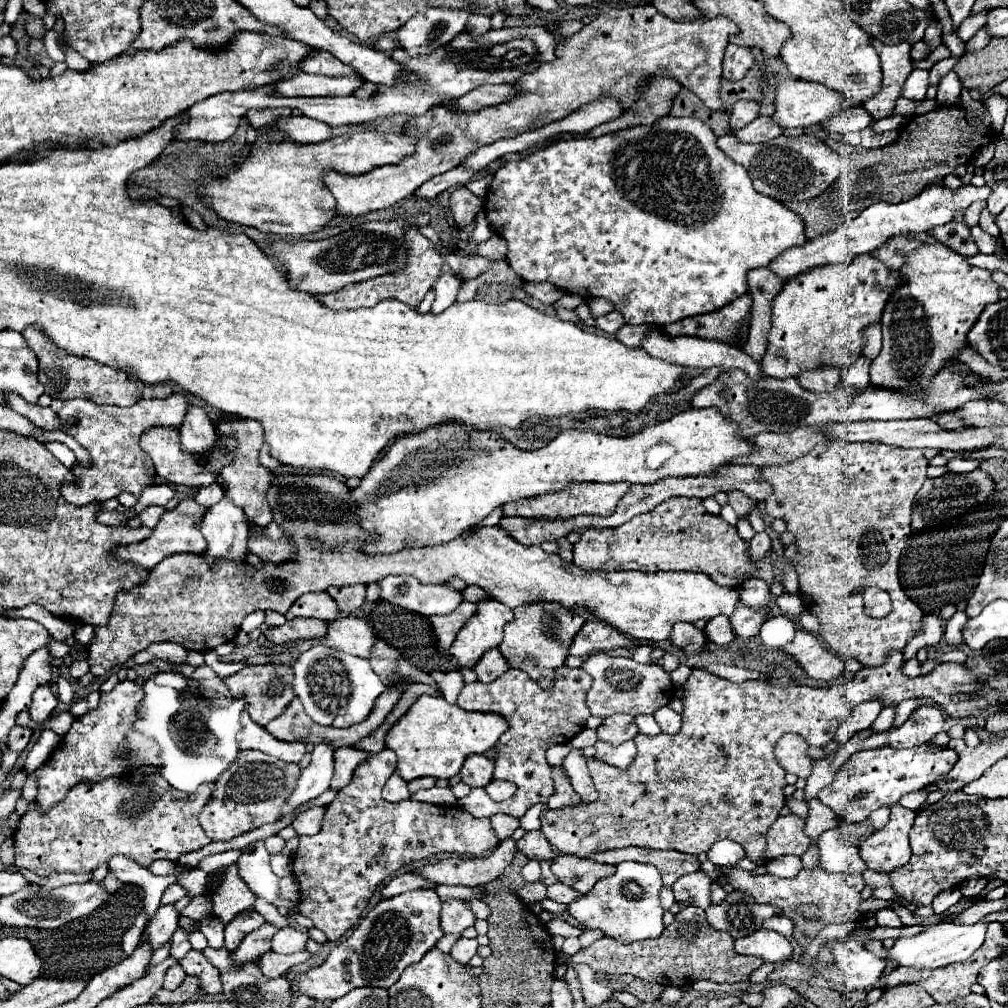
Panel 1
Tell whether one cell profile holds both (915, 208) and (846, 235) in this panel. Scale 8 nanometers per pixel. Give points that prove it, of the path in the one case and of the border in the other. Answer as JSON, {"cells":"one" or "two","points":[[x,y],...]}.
{"cells":"one","points":[[874,220],[867,231]]}

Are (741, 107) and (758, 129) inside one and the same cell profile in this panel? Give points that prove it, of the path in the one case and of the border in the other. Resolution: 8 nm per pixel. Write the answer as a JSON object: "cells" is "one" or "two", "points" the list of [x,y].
{"cells":"two","points":[[735,132],[738,129],[742,129],[742,127],[749,125],[752,121],[754,121],[754,119],[757,119],[759,116]]}

